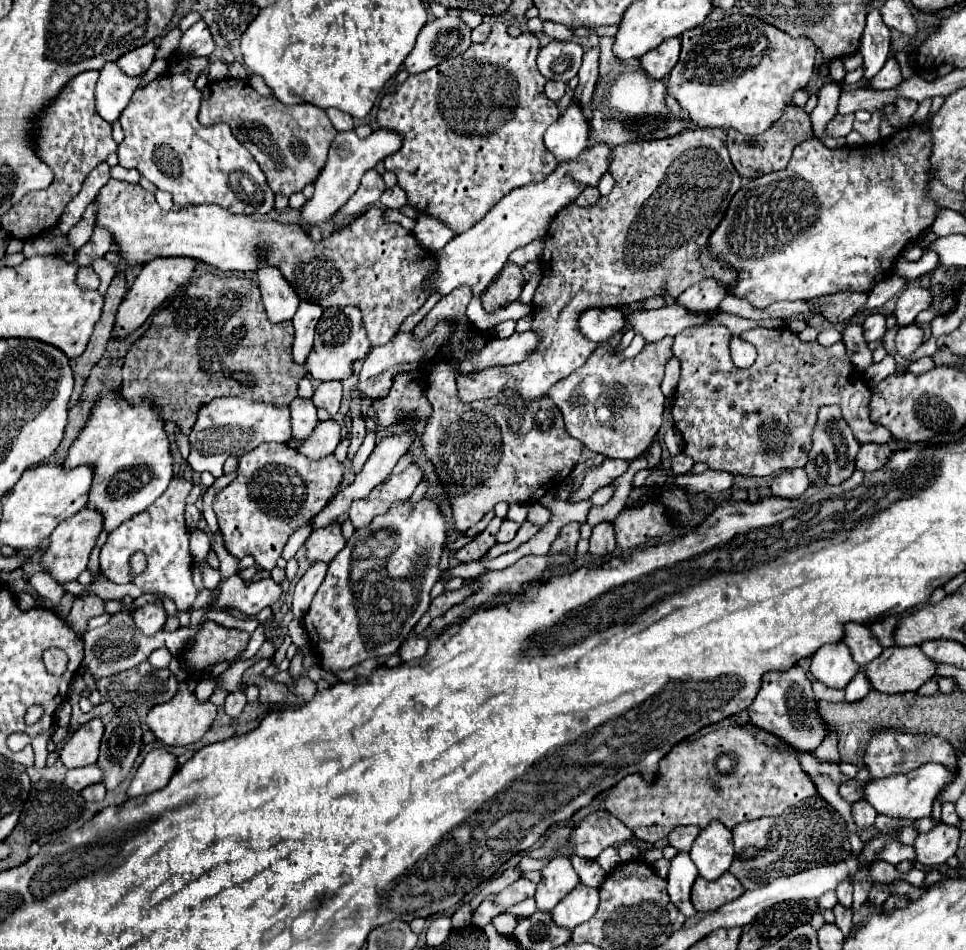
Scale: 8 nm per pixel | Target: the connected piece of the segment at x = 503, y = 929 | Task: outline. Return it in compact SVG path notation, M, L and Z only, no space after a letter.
M499 914L499 916L493 918L493 924L495 924L497 932L511 934L515 930L515 926L517 926L517 918L511 916L511 914Z

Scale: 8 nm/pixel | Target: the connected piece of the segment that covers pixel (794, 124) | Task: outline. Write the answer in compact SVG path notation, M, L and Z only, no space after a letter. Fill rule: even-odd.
M787 106L787 110L783 110L781 118L777 122L771 124L771 128L765 134L759 136L745 136L739 134L739 130L727 130L727 148L731 154L731 162L735 166L735 170L743 176L743 178L759 178L763 174L771 174L777 170L783 170L789 160L791 160L791 152L793 148L807 140L813 138L813 124L811 124L811 116L799 108L799 106Z

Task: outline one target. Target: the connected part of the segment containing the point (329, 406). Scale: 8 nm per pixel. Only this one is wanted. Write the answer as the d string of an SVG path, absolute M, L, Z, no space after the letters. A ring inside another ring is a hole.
M323 382L313 394L313 404L317 408L325 408L329 414L337 414L343 400L341 382Z

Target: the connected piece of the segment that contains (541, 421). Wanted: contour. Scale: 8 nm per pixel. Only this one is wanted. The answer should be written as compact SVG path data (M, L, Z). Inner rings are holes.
M441 362L429 374L427 398L433 404L433 416L425 424L421 446L445 494L451 494L457 532L473 528L499 502L539 502L547 490L569 478L581 458L583 444L567 434L559 408L547 396L527 404L507 390L491 400L463 404L457 398L453 368Z

